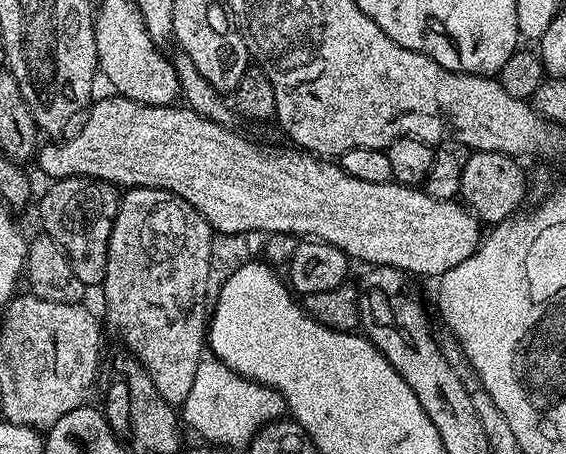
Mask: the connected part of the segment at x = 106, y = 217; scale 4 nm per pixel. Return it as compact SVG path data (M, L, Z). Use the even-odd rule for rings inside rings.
M64 177L51 185L54 186L43 195L42 202L38 205L38 217L42 220L41 232L47 233L65 251L68 263L72 263L72 271L76 271L76 279L80 279L80 283L87 287L101 286L106 277L108 243L118 210L119 190L106 181L96 181L93 177Z

